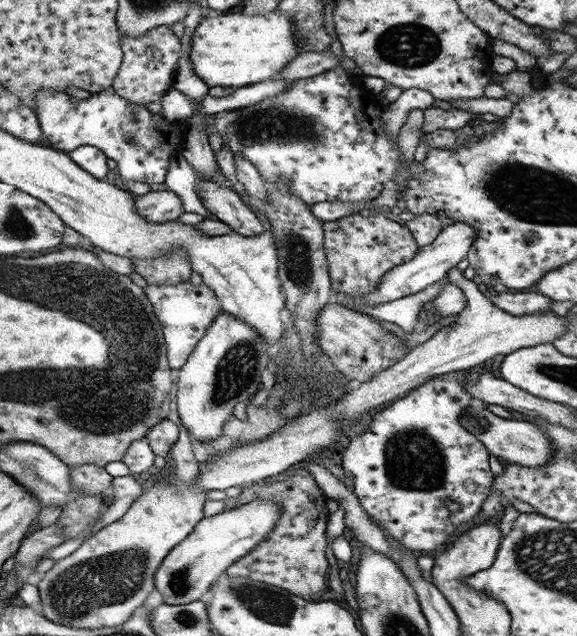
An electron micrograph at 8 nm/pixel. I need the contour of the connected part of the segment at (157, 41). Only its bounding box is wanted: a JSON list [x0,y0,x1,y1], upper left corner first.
[111,25,181,105]

